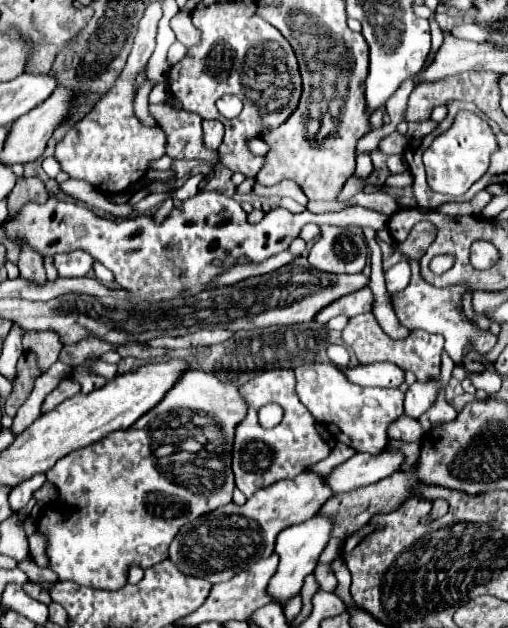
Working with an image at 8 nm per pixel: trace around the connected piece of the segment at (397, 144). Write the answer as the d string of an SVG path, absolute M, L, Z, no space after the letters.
M390 134L390 136L384 136L378 144L378 150L384 152L384 154L402 154L404 148L406 148L406 138L398 136L398 134Z

